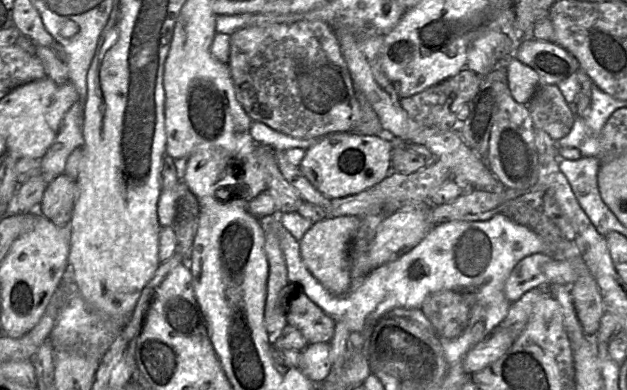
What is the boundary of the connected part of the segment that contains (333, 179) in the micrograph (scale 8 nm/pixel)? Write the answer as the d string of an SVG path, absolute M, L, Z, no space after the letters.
M334 132L306 149L300 164L304 176L330 199L359 194L386 178L390 172L393 142L384 136Z

